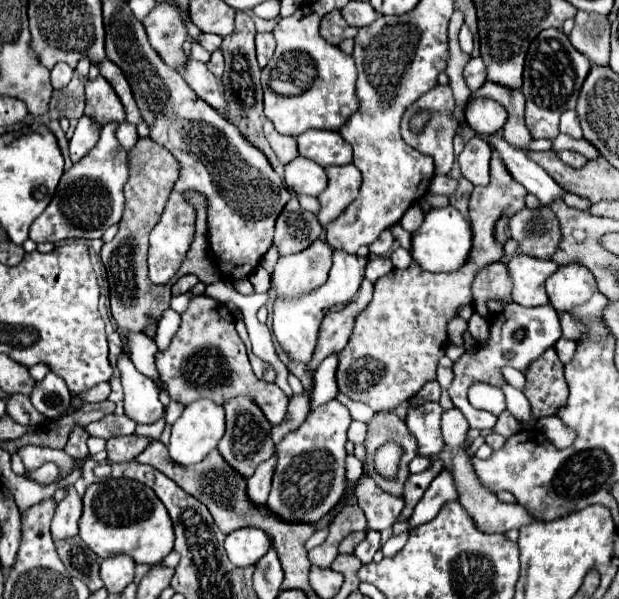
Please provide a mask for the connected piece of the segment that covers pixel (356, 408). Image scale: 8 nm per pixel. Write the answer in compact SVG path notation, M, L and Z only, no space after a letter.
M339 392L339 396L335 396L343 406L347 406L349 408L349 412L351 412L351 416L355 418L355 420L361 420L361 422L369 422L373 416L375 416L375 412L367 406L367 404L363 404L363 402L353 402L351 398L347 398L345 394L341 394Z

